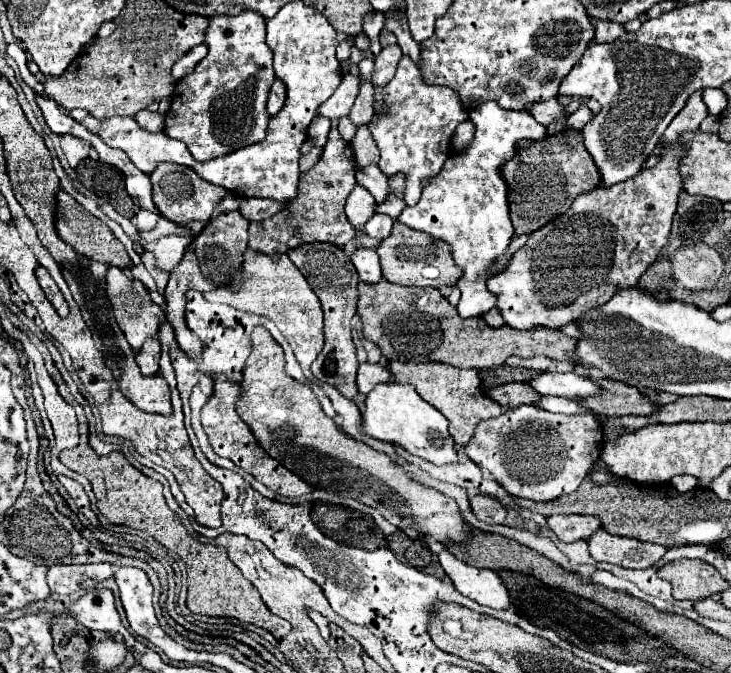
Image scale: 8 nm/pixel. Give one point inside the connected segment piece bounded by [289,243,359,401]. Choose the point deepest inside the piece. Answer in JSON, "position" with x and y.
{"position":[328,270]}

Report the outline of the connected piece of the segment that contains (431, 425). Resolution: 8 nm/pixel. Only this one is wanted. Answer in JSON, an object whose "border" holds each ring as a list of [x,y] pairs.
{"border":[[[379,383],[371,389],[371,393],[365,399],[365,409],[361,413],[361,431],[369,437],[403,445],[409,453],[419,455],[435,465],[453,463],[457,461],[457,451],[453,445],[453,439],[447,431],[447,419],[431,407],[413,385],[403,383]]]}

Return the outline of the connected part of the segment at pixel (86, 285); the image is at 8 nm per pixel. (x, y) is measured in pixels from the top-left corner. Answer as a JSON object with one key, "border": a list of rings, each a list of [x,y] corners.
{"border":[[[61,267],[61,273],[63,273],[63,277],[65,277],[65,281],[67,281],[67,285],[69,285],[71,293],[73,293],[75,303],[79,305],[79,309],[83,313],[85,323],[91,327],[93,341],[95,341],[97,349],[103,353],[107,367],[113,371],[113,377],[117,379],[121,393],[135,407],[139,407],[139,409],[143,409],[147,413],[157,413],[157,415],[171,417],[173,409],[171,409],[171,391],[169,391],[169,385],[167,385],[167,381],[161,375],[157,375],[155,379],[147,379],[147,377],[141,375],[139,365],[135,361],[135,351],[127,343],[123,331],[119,329],[119,325],[115,323],[115,317],[111,313],[113,307],[111,307],[109,299],[105,297],[105,283],[97,281],[87,267]]]}

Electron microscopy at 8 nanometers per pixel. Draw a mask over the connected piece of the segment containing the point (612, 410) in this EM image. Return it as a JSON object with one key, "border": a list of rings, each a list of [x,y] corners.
{"border":[[[595,379],[603,387],[603,395],[599,399],[579,399],[581,403],[587,403],[593,411],[599,411],[599,415],[607,417],[623,417],[623,415],[651,415],[661,405],[653,403],[649,397],[645,397],[637,387],[629,387],[619,381],[609,379]]]}

